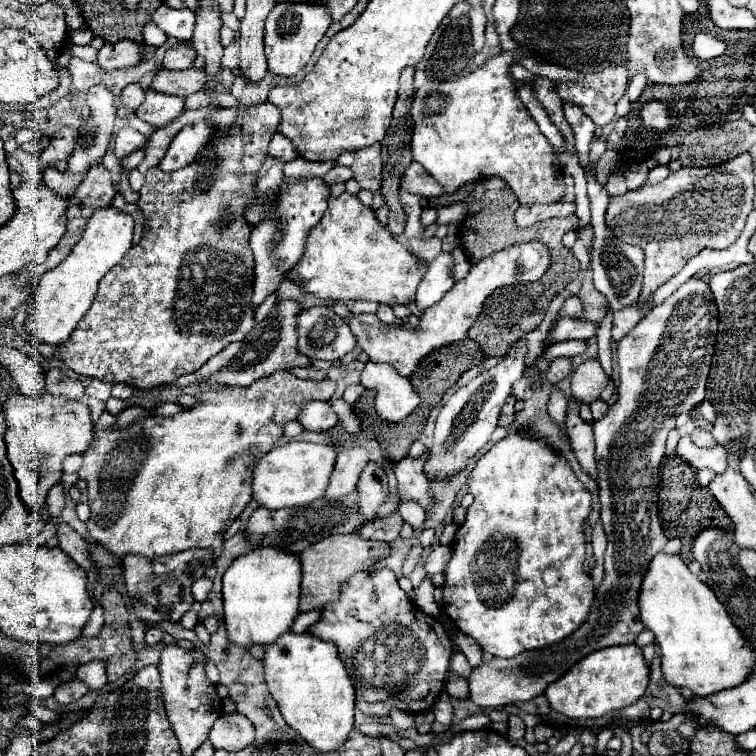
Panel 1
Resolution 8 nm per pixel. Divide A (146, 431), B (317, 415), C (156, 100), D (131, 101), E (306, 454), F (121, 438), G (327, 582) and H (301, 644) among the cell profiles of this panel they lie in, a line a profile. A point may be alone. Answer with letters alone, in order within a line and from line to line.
A F
B
C
D
E
G
H

